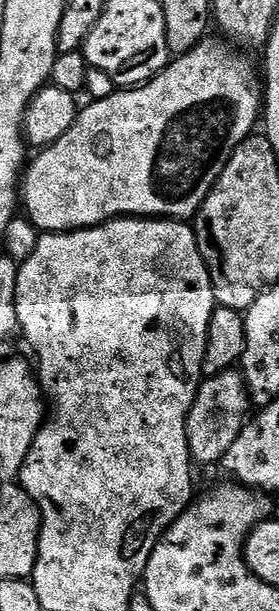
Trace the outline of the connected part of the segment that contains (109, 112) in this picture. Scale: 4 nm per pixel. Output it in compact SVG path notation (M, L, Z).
M212 38L204 39L192 52L186 52L184 56L176 56L168 63L162 72L158 72L152 80L126 90L116 90L111 96L100 100L91 100L80 111L73 126L57 142L53 142L47 148L38 153L35 161L32 159L26 165L21 177L21 204L27 207L27 216L40 229L40 233L49 232L74 232L81 228L96 228L99 224L105 224L108 220L120 218L170 218L173 220L190 221L195 213L205 202L205 198L211 192L217 178L225 170L229 158L241 146L241 142L256 131L261 120L261 80L257 75L257 68L250 64L239 51L230 43L218 44Z

